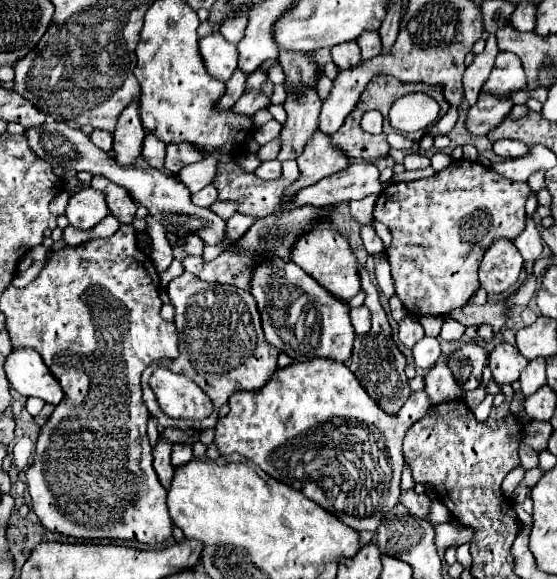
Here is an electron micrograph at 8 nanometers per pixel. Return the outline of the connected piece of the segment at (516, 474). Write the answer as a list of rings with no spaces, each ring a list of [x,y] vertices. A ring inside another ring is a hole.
[[[518,467],[516,471],[512,471],[506,479],[504,479],[504,483],[502,483],[502,493],[504,493],[504,497],[508,499],[508,497],[512,497],[512,493],[514,493],[514,489],[516,489],[516,485],[522,481],[522,477],[524,477],[524,469],[522,467]]]

